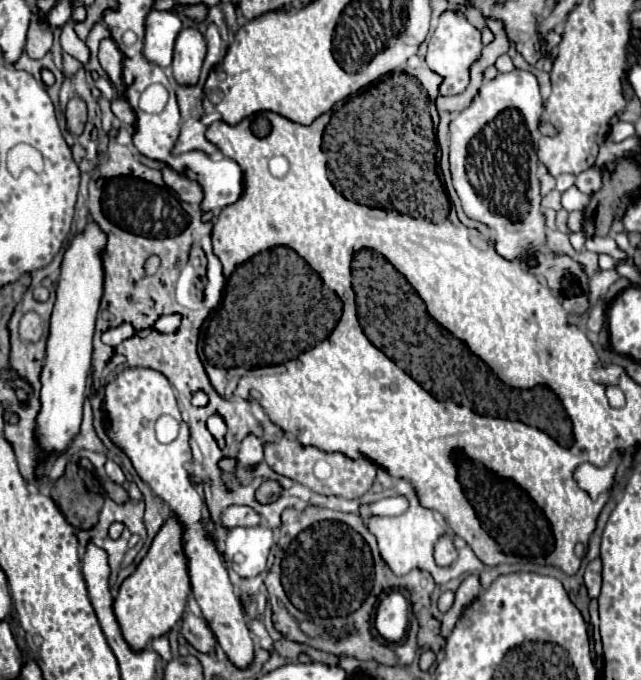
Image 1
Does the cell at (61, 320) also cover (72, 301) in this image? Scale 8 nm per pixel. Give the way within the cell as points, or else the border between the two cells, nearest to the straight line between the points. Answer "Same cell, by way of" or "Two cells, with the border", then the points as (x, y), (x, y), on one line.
Same cell, by way of (70, 313)

